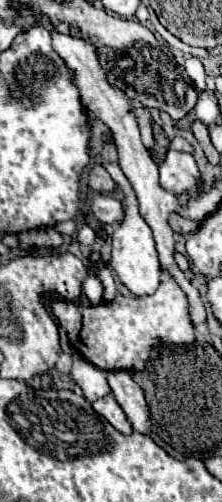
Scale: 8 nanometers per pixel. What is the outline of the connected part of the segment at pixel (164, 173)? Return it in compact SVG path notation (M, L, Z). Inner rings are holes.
M168 151L166 161L160 165L160 185L172 195L182 195L196 187L200 169L190 153Z

